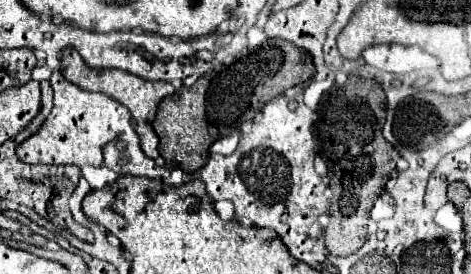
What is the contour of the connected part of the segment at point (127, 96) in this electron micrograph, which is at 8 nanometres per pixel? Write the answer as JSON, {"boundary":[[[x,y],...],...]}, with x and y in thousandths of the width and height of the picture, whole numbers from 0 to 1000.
{"boundary":[[[142,172],[134,186],[134,208],[130,208],[130,266],[142,296],[151,296],[155,310],[180,325],[180,332],[206,332],[206,339],[223,339],[240,361],[248,361],[253,376],[261,376],[274,405],[278,405],[278,427],[282,427],[282,464],[299,507],[299,544],[308,551],[312,573],[321,580],[333,580],[338,573],[338,551],[333,551],[333,493],[321,464],[325,434],[329,434],[329,412],[333,412],[333,383],[346,354],[355,347],[367,347],[372,325],[363,303],[355,296],[308,296],[291,274],[278,274],[270,259],[257,259],[257,252],[193,252],[180,237],[180,223],[172,215],[172,201],[155,179],[155,172]]]}

